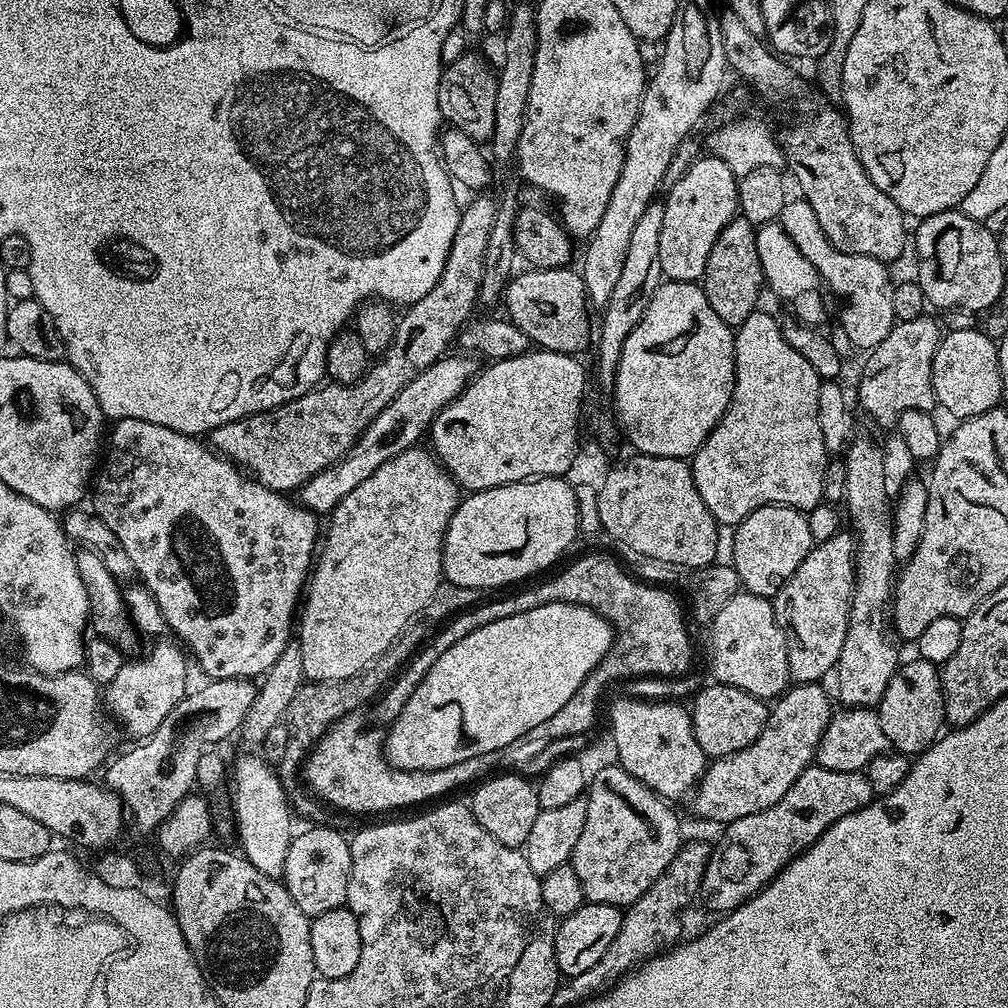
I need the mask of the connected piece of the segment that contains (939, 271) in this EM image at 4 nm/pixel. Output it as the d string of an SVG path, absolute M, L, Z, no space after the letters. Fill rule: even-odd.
M953 210L939 212L933 216L925 216L914 228L914 244L916 240L916 273L921 290L924 291L925 301L936 308L969 308L972 312L984 314L1000 296L1006 292L1004 276L1006 269L1002 266L1000 241L997 233L988 229L987 223L975 220L965 212Z

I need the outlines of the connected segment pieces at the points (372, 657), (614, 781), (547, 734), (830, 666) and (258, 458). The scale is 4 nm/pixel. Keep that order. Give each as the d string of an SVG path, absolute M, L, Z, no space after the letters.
M417 446L415 448L408 448L402 454L390 458L390 462L382 462L382 466L378 466L378 470L374 470L374 474L370 474L370 478L366 478L366 482L361 482L354 490L350 490L350 494L346 494L346 498L342 498L338 502L338 506L330 514L329 520L332 521L329 522L328 528L326 524L326 535L322 540L322 549L319 553L318 561L315 563L314 569L310 574L310 581L306 586L306 597L303 599L302 611L298 616L298 639L300 642L300 649L302 650L302 670L304 671L305 681L315 682L318 680L345 680L346 678L350 678L354 674L361 672L364 668L367 668L368 665L373 664L398 637L404 635L404 627L436 597L437 592L439 592L442 587L442 581L444 580L444 539L446 538L446 530L450 526L450 518L454 514L456 507L460 505L461 499L462 489L460 485L457 484L454 477L442 467L439 460L436 459L435 455L433 455L427 447Z
M611 762L600 768L591 777L586 788L586 826L582 826L582 834L578 838L578 846L572 851L571 866L574 874L578 874L582 882L584 899L589 904L614 904L627 906L633 904L674 862L674 854L678 854L682 843L680 837L680 820L671 803L664 797L650 790L638 778L631 776L619 763Z
M584 556L581 560L574 561L569 568L562 569L553 580L548 580L537 588L528 588L525 592L516 592L513 596L504 596L489 604L481 603L451 617L384 689L380 700L386 705L386 714L390 711L400 712L403 709L401 701L408 701L410 694L418 690L430 666L434 666L434 662L438 662L438 658L442 658L442 654L446 654L446 650L454 646L454 642L462 642L462 638L466 638L466 634L470 634L472 629L486 626L486 622L498 622L498 618L513 616L516 612L559 600L567 604L581 604L606 618L614 633L614 647L608 657L588 675L586 682L578 686L574 698L570 698L570 702L566 702L566 706L562 706L562 710L554 714L554 718L546 718L542 726L534 726L534 730L528 732L527 739L533 740L533 745L539 746L547 740L591 733L600 695L611 680L644 675L680 676L692 664L692 640L688 637L688 628L684 625L679 602L666 589L655 588L652 584L643 584L642 581L627 576L608 556Z
M841 530L834 538L830 538L826 542L816 544L810 554L806 554L806 558L802 562L802 566L798 566L798 570L794 570L792 577L785 582L776 592L772 600L772 609L778 618L778 626L782 630L782 634L786 638L786 658L788 659L788 674L795 683L798 684L815 684L823 681L824 675L831 673L838 662L838 654L842 654L842 642L846 642L846 630L848 629L848 611L852 605L852 588L856 585L856 554L854 551L854 537L851 531Z
M473 195L473 200L468 205L463 205L458 230L454 234L452 249L446 258L442 274L426 295L403 309L404 317L401 315L397 319L393 341L383 355L369 367L361 380L353 384L328 382L290 402L270 408L267 412L256 412L253 416L226 422L207 433L206 440L212 451L226 460L231 460L237 468L247 472L262 486L285 494L295 493L303 484L310 482L310 478L322 474L322 470L326 470L330 465L337 464L350 450L350 446L354 446L356 439L364 433L366 426L370 426L370 422L374 422L374 418L378 418L378 414L382 414L382 410L386 410L386 406L390 406L390 402L398 398L398 390L414 382L414 378L418 378L418 374L422 374L426 366L438 362L441 356L449 351L448 343L451 340L453 343L459 337L460 329L469 323L471 316L468 315L471 314L472 307L477 307L478 304L480 279L484 273L484 255L490 242L490 230L494 226L498 207L497 197L488 195Z

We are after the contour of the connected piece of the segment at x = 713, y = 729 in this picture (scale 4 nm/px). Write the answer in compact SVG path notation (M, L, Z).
M715 682L709 683L709 685L709 688L702 689L693 698L692 704L690 703L694 738L698 738L698 746L702 746L705 757L729 756L746 746L750 746L754 742L754 738L758 738L758 734L762 734L762 730L768 721L770 708L765 701L758 699L757 696L746 694L746 690L738 690L729 684L717 684Z

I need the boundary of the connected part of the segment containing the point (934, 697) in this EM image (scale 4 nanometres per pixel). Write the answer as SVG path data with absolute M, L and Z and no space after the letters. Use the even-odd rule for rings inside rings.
M913 658L909 664L908 661L901 663L894 678L890 678L890 686L886 686L886 694L882 694L878 715L888 743L895 751L909 758L925 752L938 739L946 724L941 669L919 658Z

